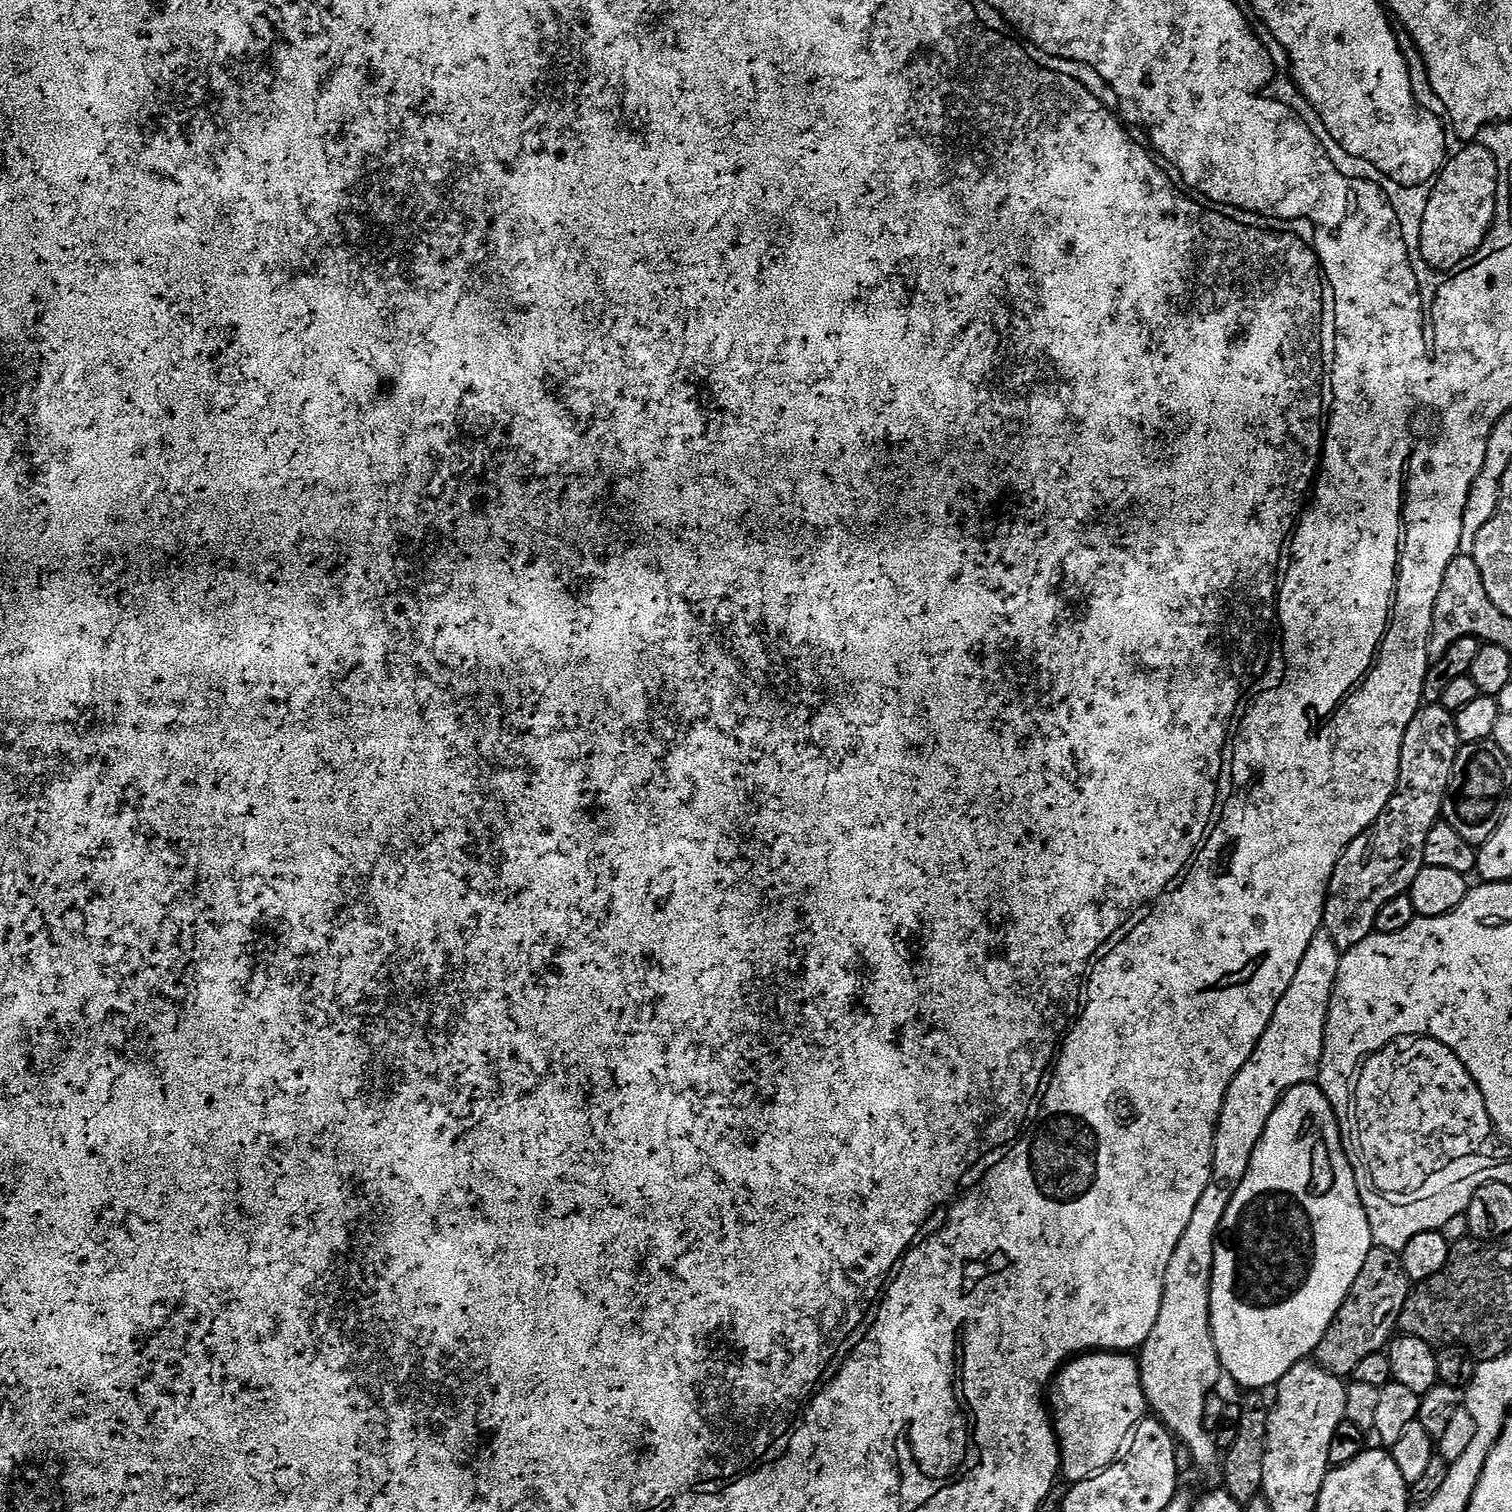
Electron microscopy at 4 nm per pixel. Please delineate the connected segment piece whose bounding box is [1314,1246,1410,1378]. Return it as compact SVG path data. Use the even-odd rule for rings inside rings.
M1373 1246L1370 1254L1366 1254L1366 1262L1362 1262L1358 1278L1354 1278L1354 1286L1350 1286L1350 1294L1346 1294L1338 1314L1315 1350L1315 1363L1330 1374L1344 1378L1369 1354L1384 1352L1397 1331L1409 1291L1410 1281L1399 1255Z

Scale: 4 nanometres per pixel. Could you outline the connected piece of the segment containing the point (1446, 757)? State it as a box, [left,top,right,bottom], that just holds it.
[1323,703,1462,950]

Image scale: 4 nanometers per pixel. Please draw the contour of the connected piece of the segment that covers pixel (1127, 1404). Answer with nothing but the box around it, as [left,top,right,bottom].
[1050,1352,1148,1480]

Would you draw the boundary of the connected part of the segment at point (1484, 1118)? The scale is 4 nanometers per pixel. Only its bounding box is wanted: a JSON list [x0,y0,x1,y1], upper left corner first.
[1354,1036,1508,1206]

